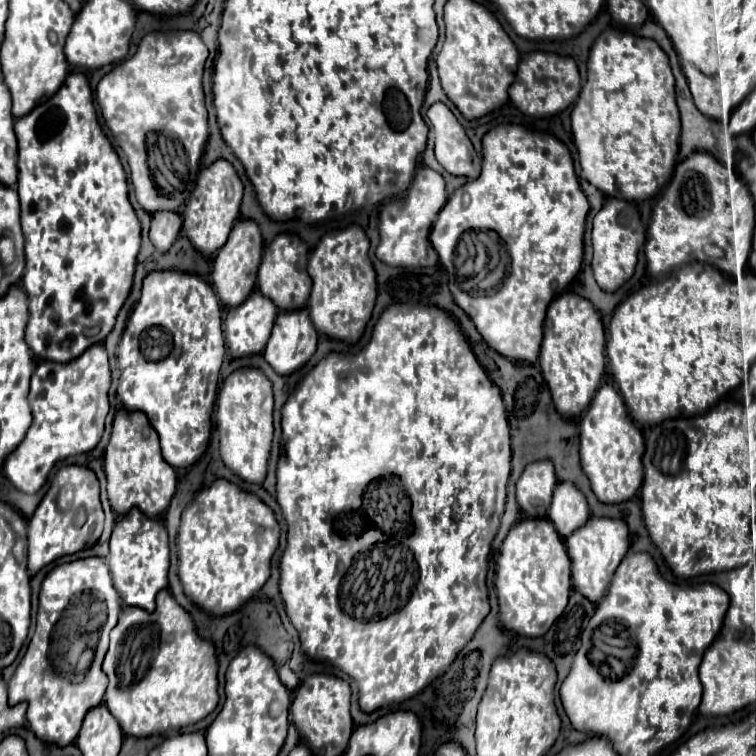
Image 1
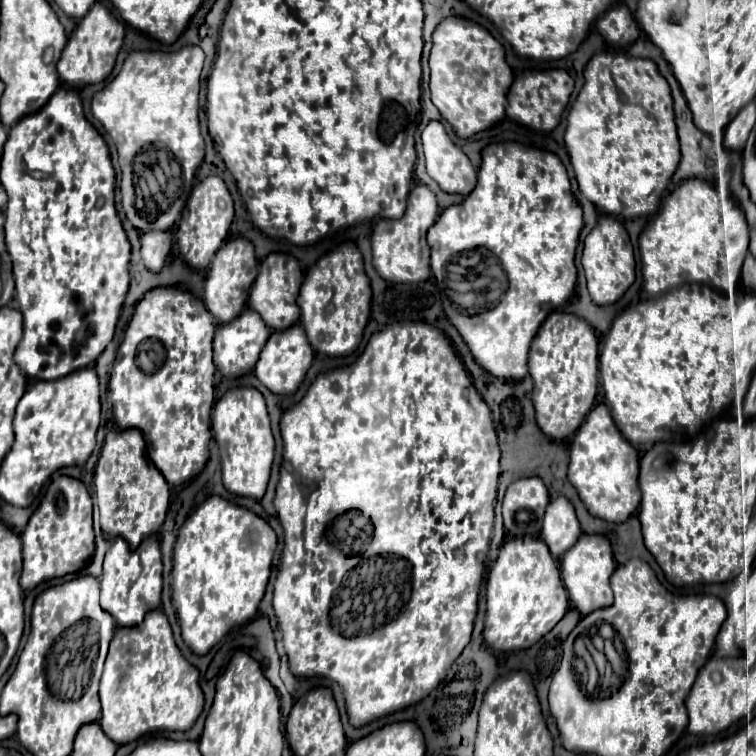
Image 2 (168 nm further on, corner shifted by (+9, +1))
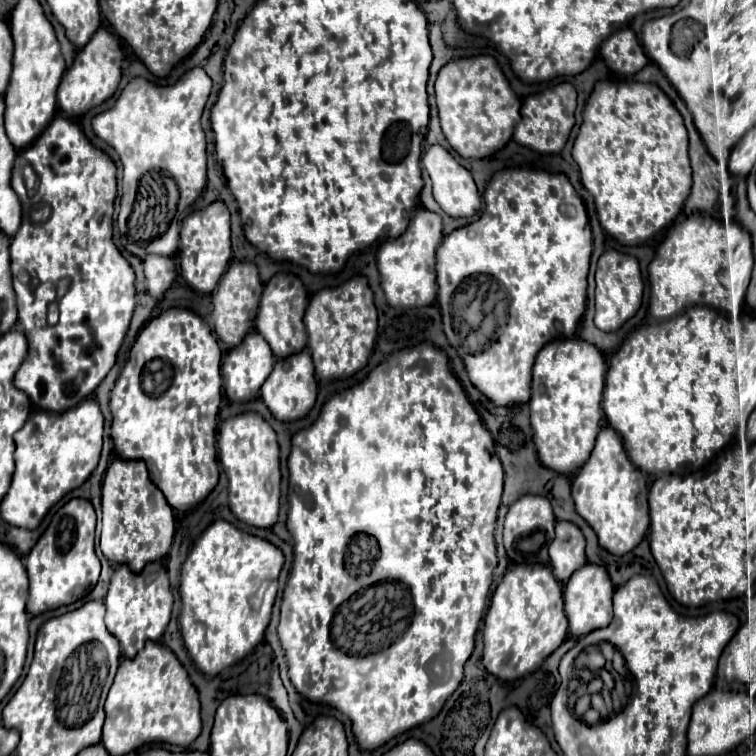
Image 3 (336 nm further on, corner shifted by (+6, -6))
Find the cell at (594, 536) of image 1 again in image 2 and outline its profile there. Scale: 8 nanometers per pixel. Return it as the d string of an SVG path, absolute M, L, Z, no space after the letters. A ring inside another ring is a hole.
M584 533L580 535L580 541L560 557L560 571L564 587L568 589L572 607L580 609L582 615L588 615L604 605L612 603L612 589L610 589L610 575L616 569L616 561L612 555L610 539L598 533Z

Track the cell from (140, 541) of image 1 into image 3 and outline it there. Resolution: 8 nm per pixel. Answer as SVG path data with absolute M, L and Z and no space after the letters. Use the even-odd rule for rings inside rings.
M153 562L147 564L141 574L131 572L127 566L117 566L111 576L109 594L105 596L103 604L107 608L107 616L105 616L107 630L119 640L123 658L135 658L147 640L153 642L161 640L171 618L173 594L169 588L165 566L161 562Z

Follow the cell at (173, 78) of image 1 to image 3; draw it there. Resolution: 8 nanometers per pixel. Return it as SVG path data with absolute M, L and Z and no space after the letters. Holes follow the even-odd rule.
M201 68L189 70L173 86L157 86L135 78L125 86L111 110L93 118L93 132L119 154L125 166L117 226L121 244L137 258L149 254L173 256L179 248L177 230L181 220L207 182L201 114L209 92L211 78Z

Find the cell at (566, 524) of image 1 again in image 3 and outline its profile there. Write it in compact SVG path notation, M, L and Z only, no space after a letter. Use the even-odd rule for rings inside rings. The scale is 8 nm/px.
M557 522L555 540L549 546L551 570L559 582L567 582L575 570L587 564L585 556L585 540L575 524Z

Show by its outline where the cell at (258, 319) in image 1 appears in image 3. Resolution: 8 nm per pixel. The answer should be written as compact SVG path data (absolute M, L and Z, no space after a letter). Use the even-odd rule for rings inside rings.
M259 332L247 334L247 340L239 348L231 348L221 364L221 376L225 394L231 402L249 402L259 396L263 382L269 378L275 366L275 356L259 336Z

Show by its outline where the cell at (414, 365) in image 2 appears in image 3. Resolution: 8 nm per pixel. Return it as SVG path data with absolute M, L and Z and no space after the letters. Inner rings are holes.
M419 344L415 348L405 348L401 352L391 354L385 362L381 362L375 370L371 370L371 374L361 384L329 398L329 402L323 406L319 418L315 420L315 424L309 426L305 432L297 432L293 436L293 448L291 448L291 456L289 456L289 474L291 474L289 480L291 480L291 488L293 488L289 500L293 506L291 506L291 512L287 518L289 520L287 528L293 536L293 542L295 542L293 544L295 560L293 560L293 568L291 568L287 588L283 594L281 620L279 620L279 640L285 650L289 678L293 682L295 690L303 698L309 700L315 696L317 702L329 704L329 706L337 708L339 712L343 712L353 724L353 734L359 742L359 748L371 752L371 750L387 744L391 738L407 732L419 724L433 720L441 712L441 708L445 706L447 698L457 690L457 686L463 680L463 666L473 652L475 632L477 632L479 622L485 614L487 598L489 598L491 584L493 584L493 570L497 566L493 530L495 530L497 508L499 508L499 500L501 500L501 492L503 492L503 466L499 464L499 458L495 456L495 444L491 440L491 434L487 432L487 428L483 428L483 422L479 420L479 414L469 404L459 380L451 374L449 364L447 364L447 356L439 348L433 348L429 344ZM371 536L375 536L375 540L379 540L379 550L381 550L379 560L375 562L375 572L371 572L371 576L359 576L359 580L351 580L351 574L347 572L347 568L343 564L347 546L351 544L351 550L355 552L355 556L369 558L369 554L377 554L377 552L373 552L377 548L377 544L375 544L375 540L371 540ZM369 582L371 584L401 582L407 586L407 590L411 592L411 600L413 600L411 626L395 644L391 644L383 652L369 654L369 656L349 656L331 644L329 626L331 626L337 606L343 604L345 598L351 598L355 592L363 590Z

